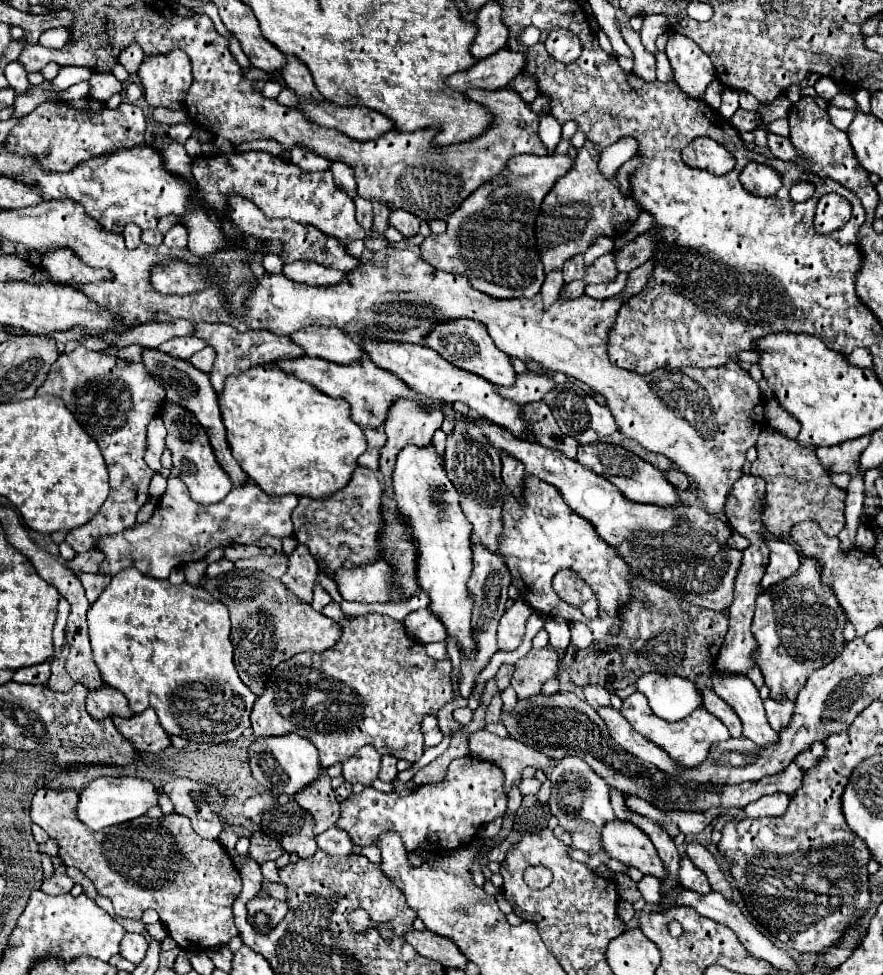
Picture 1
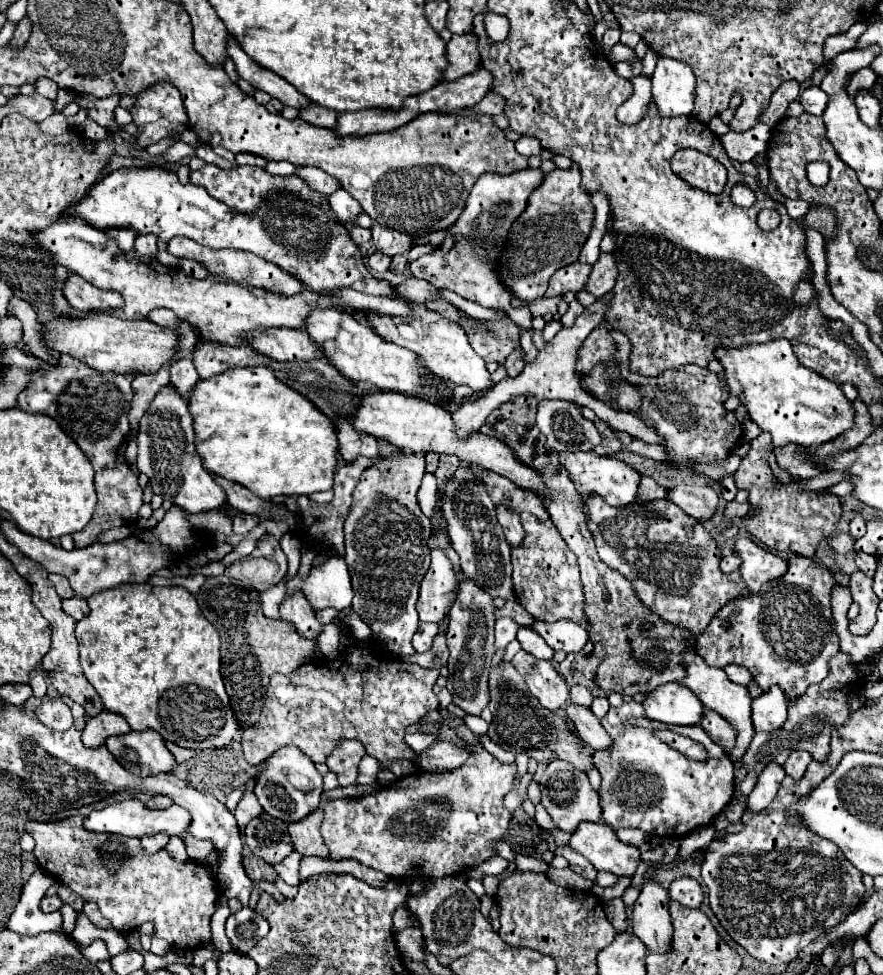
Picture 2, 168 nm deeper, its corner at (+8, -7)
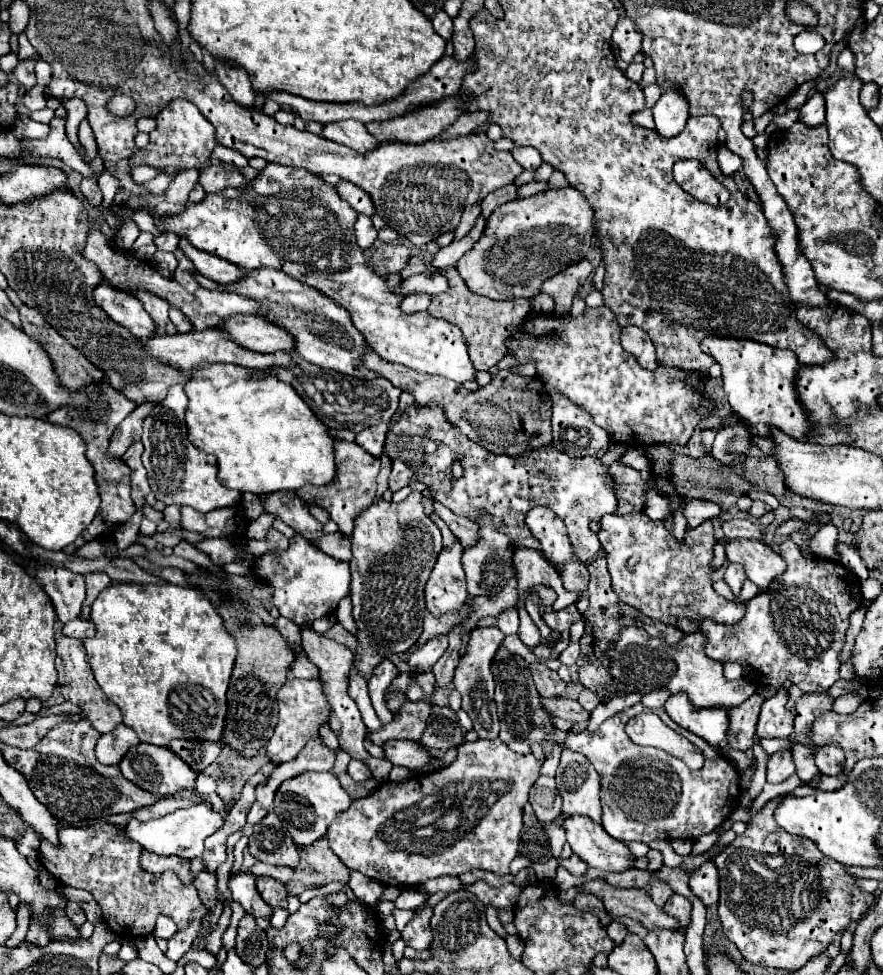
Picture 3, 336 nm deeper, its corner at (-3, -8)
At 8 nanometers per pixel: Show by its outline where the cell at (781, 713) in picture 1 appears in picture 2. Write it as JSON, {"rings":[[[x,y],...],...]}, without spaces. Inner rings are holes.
{"rings":[[[771,685],[769,691],[753,699],[751,703],[751,721],[755,731],[775,731],[783,727],[787,719],[787,701],[783,691],[777,685]]]}

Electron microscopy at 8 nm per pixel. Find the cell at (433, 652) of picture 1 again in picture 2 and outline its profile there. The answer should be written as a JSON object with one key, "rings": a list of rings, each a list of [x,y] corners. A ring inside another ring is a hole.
{"rings":[[[399,451],[389,459],[377,459],[375,467],[363,471],[359,485],[353,491],[353,503],[349,515],[345,519],[345,563],[351,575],[353,585],[353,601],[351,609],[373,629],[377,641],[393,649],[393,653],[413,655],[415,649],[411,645],[411,637],[417,631],[417,595],[423,575],[429,567],[429,537],[431,537],[431,521],[423,515],[417,503],[417,489],[421,485],[425,473],[425,455],[407,455]]]}

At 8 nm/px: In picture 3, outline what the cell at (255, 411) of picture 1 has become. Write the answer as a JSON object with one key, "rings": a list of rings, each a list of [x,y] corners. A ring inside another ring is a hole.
{"rings":[[[210,364],[196,368],[184,390],[190,398],[186,410],[190,440],[198,450],[216,456],[218,480],[226,488],[268,494],[298,490],[306,484],[326,486],[334,480],[334,438],[330,436],[330,430],[326,430],[326,426],[314,416],[314,412],[310,412],[310,406],[294,392],[294,388],[290,388],[290,384],[278,380],[276,376],[266,376],[266,380],[250,380],[250,370],[234,364]]]}

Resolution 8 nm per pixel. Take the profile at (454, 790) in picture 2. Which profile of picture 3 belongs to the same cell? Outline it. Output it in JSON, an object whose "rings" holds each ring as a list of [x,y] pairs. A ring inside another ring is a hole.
{"rings":[[[500,738],[464,742],[456,752],[456,760],[446,768],[406,782],[384,782],[374,794],[354,800],[352,806],[340,812],[334,824],[330,824],[328,840],[332,852],[350,870],[358,870],[396,888],[412,888],[438,876],[460,876],[472,868],[508,874],[508,866],[518,854],[522,808],[528,802],[532,784],[540,776],[540,762],[532,754],[520,756],[512,752]]]}

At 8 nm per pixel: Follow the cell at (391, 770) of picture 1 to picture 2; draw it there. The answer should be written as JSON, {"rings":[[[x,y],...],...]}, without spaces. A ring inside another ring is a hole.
{"rings":[[[365,755],[359,763],[359,775],[357,775],[357,783],[359,785],[373,785],[379,773],[379,761],[375,757]]]}

